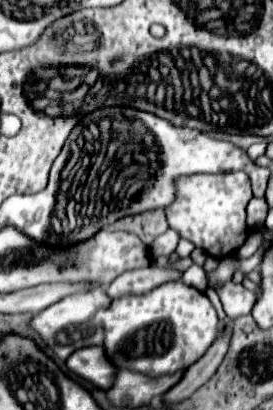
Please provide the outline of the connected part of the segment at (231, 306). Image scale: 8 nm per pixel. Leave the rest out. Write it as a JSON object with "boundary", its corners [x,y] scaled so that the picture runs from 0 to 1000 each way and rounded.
{"boundary":[[[824,693],[795,707],[795,717],[810,722],[817,751],[832,761],[839,776],[868,776],[868,771],[897,771],[919,761],[934,732],[941,732],[941,712],[912,712],[897,707],[883,693]]]}

